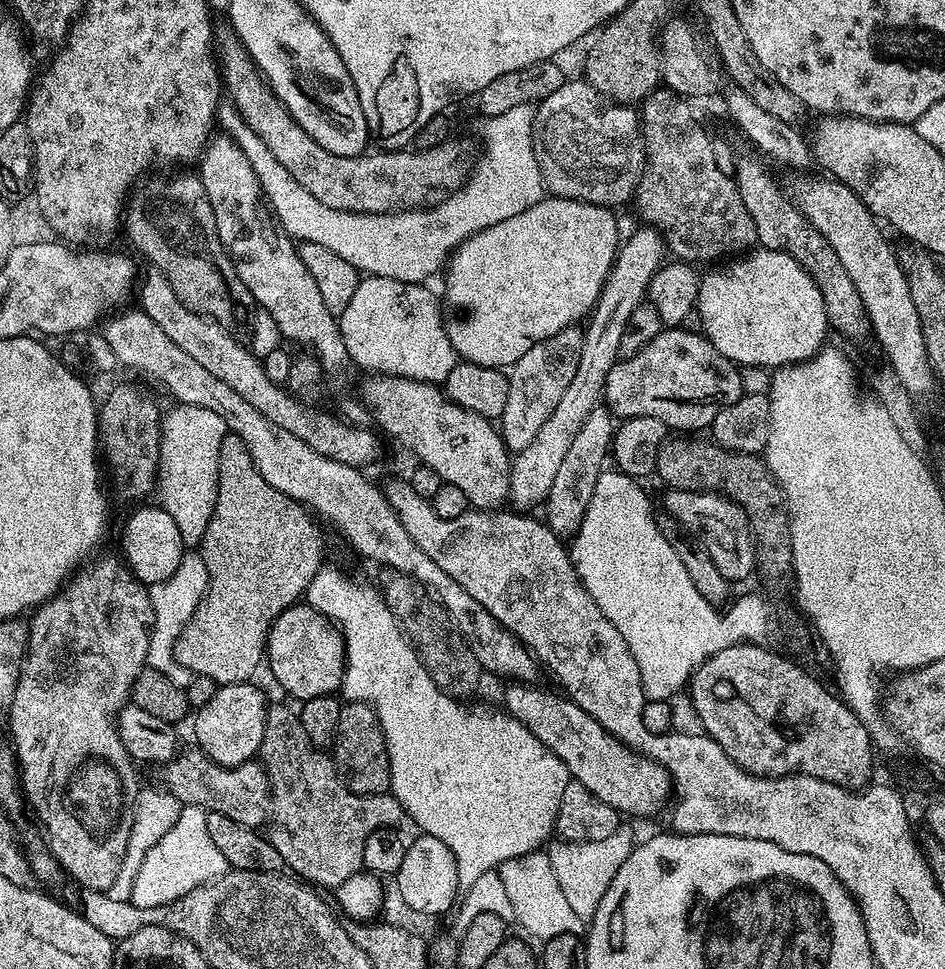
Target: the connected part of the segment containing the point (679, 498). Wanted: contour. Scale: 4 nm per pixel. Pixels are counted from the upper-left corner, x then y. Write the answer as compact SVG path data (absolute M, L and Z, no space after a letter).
M673 488L665 491L664 504L668 507L668 512L681 524L685 533L697 536L699 543L714 558L714 566L722 570L722 574L729 582L744 580L751 572L757 571L756 566L756 539L752 537L752 527L748 521L747 514L733 500L727 500L718 492L695 492L694 490L678 490Z

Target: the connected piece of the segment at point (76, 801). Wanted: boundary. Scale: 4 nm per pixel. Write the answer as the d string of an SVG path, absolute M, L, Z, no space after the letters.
M119 559L100 560L97 564L89 563L81 567L65 583L56 595L51 596L45 604L31 613L32 620L28 624L28 648L24 651L24 661L20 663L18 686L14 690L14 698L8 707L8 732L12 735L11 751L14 753L14 764L18 769L18 787L23 799L32 807L40 828L44 831L47 851L61 869L65 868L84 890L103 892L118 878L118 870L122 866L122 858L126 854L126 838L130 838L130 822L134 810L134 798L138 791L136 784L136 768L132 755L122 746L120 731L117 728L120 711L129 703L132 687L138 674L148 663L148 636L152 630L151 598L149 589L135 579L133 573Z

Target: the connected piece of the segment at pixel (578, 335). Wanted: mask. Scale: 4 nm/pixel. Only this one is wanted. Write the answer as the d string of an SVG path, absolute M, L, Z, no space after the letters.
M573 326L566 330L558 330L558 334L530 346L530 350L526 350L526 354L522 354L522 358L518 358L518 362L511 365L506 410L498 421L509 453L526 450L534 442L538 430L542 430L546 418L554 414L554 406L562 402L562 394L566 394L566 386L570 386L574 370L578 370L583 341L583 327Z

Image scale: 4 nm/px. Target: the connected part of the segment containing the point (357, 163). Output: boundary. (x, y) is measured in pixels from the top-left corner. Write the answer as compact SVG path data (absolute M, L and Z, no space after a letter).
M228 34L221 44L219 41L218 60L222 65L223 87L227 93L229 90L231 103L239 110L243 120L262 138L266 146L270 146L274 158L278 158L278 162L282 162L282 166L290 170L290 175L294 177L294 182L298 182L298 186L310 190L310 194L314 194L318 202L334 210L386 214L387 212L413 212L415 208L433 208L435 204L440 204L447 196L453 196L459 188L463 188L474 171L478 159L477 149L476 152L472 149L470 141L456 140L457 138L449 138L444 144L419 150L375 150L376 152L369 151L362 156L330 154L330 150L326 150L326 146L318 146L318 142L314 142L314 138L310 138L310 134L306 134L306 130L298 126L290 110L282 106L282 102L272 93L260 69L256 67L250 54L235 35Z

